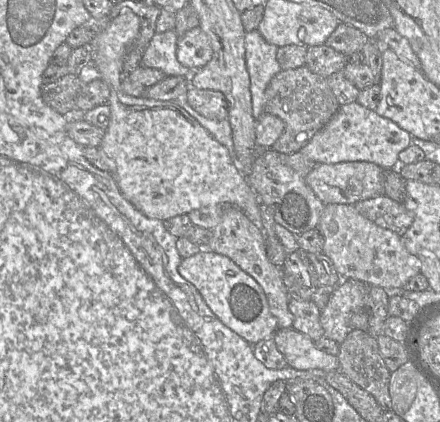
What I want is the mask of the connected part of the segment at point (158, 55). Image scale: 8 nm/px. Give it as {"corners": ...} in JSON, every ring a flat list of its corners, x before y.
{"corners":[[174,29,163,33,156,32,144,52,141,66,158,69,166,77,184,76,190,81,190,76,195,70,183,66,178,61,176,56,177,40,178,36]]}

